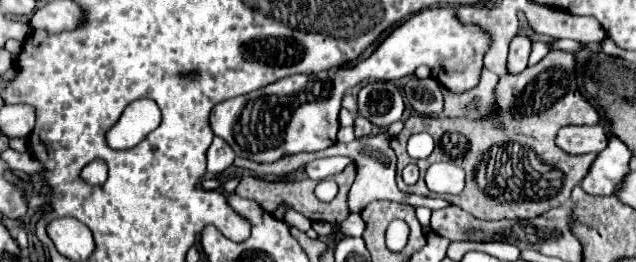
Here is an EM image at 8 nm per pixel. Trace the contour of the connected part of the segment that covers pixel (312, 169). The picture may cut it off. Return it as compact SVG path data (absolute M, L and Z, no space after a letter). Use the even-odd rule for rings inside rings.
M333 156L333 158L321 158L321 160L313 160L307 164L307 176L313 178L313 180L325 180L325 178L331 178L339 172L343 172L343 168L351 164L349 158L345 156Z

